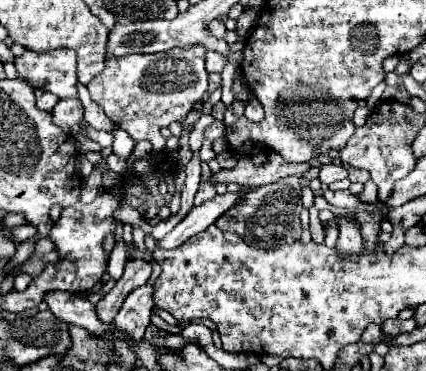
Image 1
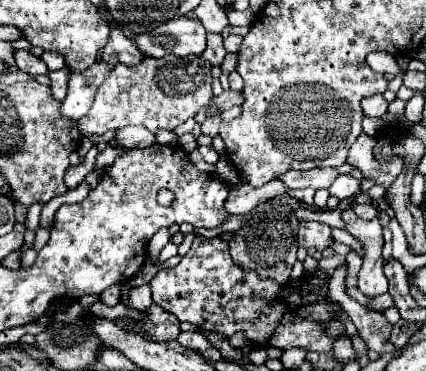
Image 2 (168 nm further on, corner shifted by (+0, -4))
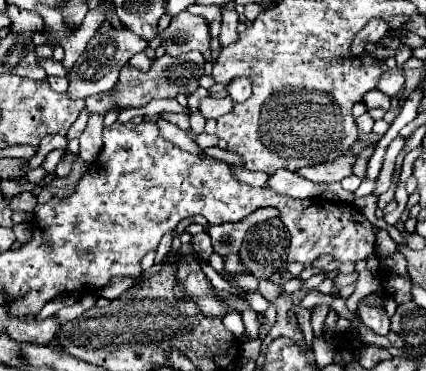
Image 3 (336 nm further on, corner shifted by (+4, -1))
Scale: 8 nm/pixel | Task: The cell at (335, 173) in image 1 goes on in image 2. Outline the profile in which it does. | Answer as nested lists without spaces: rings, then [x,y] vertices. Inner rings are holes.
[[[340,174],[334,182],[332,182],[332,186],[328,188],[328,192],[332,194],[332,196],[336,196],[336,198],[348,198],[348,196],[352,196],[352,194],[356,194],[356,190],[360,188],[360,180],[356,180],[356,178],[352,178],[350,174]]]

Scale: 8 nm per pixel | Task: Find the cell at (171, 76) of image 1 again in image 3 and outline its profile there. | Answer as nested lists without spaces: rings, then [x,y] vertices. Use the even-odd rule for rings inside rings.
[[[190,51],[178,57],[162,55],[156,61],[152,61],[152,67],[148,73],[138,71],[136,67],[122,67],[116,93],[102,93],[102,95],[90,95],[86,97],[86,109],[88,113],[106,113],[110,109],[128,109],[128,107],[144,107],[150,99],[154,97],[176,97],[180,91],[182,93],[192,93],[198,87],[198,75],[204,73],[204,57],[200,51]]]

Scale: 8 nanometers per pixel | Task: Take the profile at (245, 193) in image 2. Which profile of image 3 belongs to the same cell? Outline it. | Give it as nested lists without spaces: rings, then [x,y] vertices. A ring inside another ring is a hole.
[[[280,169],[278,173],[274,173],[270,177],[270,187],[274,187],[274,191],[288,195],[288,197],[296,197],[296,199],[308,199],[308,197],[318,197],[324,195],[324,183],[314,183],[308,181],[304,177],[298,177],[298,173],[292,171],[284,171]]]

